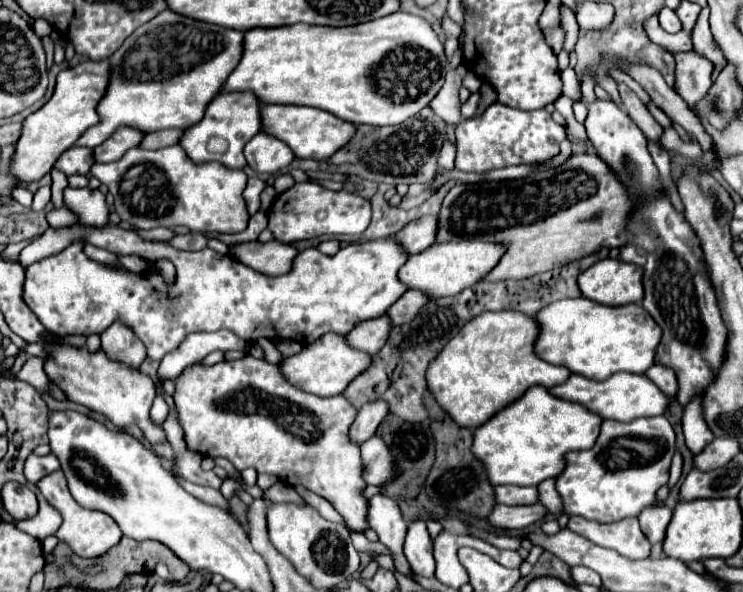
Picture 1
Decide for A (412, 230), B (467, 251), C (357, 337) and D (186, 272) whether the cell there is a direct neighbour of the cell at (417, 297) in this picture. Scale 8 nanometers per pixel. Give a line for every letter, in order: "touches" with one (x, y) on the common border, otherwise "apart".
A: apart
B: touches (422, 291)
C: touches (390, 318)
D: touches (395, 302)

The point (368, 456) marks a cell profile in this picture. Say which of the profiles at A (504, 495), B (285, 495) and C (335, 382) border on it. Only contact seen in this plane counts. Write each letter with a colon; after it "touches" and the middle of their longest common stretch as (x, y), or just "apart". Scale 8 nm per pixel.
A: apart
B: apart
C: apart

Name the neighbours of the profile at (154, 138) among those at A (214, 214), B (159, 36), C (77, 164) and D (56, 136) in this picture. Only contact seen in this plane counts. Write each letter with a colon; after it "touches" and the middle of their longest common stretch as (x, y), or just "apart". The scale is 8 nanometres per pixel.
A: touches (159, 148)
B: touches (166, 129)
C: apart
D: apart

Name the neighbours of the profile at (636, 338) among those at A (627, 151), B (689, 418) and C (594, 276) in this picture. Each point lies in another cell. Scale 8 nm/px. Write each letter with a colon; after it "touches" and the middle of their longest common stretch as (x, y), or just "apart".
A: touches (659, 327)
B: apart
C: touches (609, 305)

